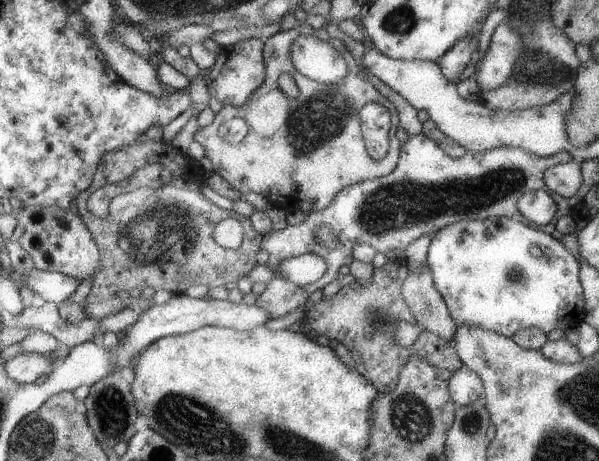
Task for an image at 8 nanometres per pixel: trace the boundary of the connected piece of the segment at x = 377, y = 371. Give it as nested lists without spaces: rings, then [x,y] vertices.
[[[387,259],[385,264],[374,269],[373,276],[368,280],[359,278],[330,297],[322,297],[304,312],[310,327],[343,344],[351,354],[355,368],[374,382],[380,393],[390,393],[399,384],[399,371],[405,361],[416,354],[431,363],[436,369],[445,368],[456,371],[463,364],[457,356],[456,349],[448,340],[439,338],[429,331],[420,331],[413,344],[402,347],[396,339],[399,322],[415,324],[413,314],[402,296],[402,282],[409,270],[403,260]]]

